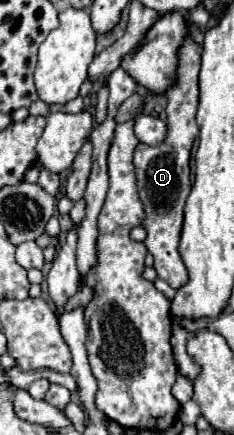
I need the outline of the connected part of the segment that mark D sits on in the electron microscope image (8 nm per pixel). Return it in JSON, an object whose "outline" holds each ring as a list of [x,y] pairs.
{"outline":[[[186,37],[180,47],[180,63],[178,63],[178,79],[176,85],[168,89],[168,107],[166,107],[166,123],[168,137],[164,143],[150,147],[138,143],[134,151],[134,167],[138,181],[138,195],[144,207],[144,219],[140,227],[146,229],[144,245],[154,255],[154,269],[160,279],[164,279],[172,289],[180,289],[188,283],[188,269],[178,253],[180,231],[184,221],[184,203],[190,195],[190,149],[198,133],[196,125],[196,109],[198,109],[198,71],[200,71],[200,53],[192,37]]]}

